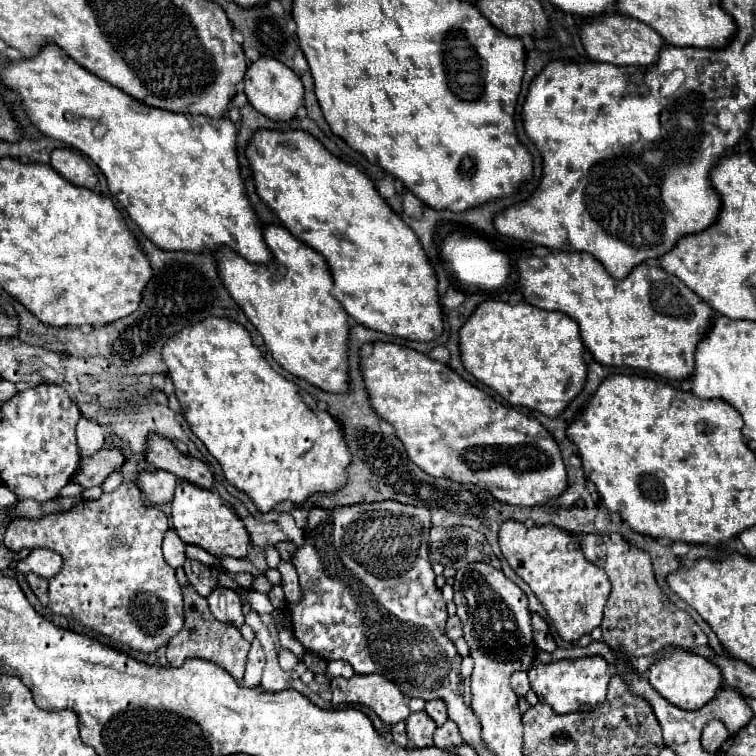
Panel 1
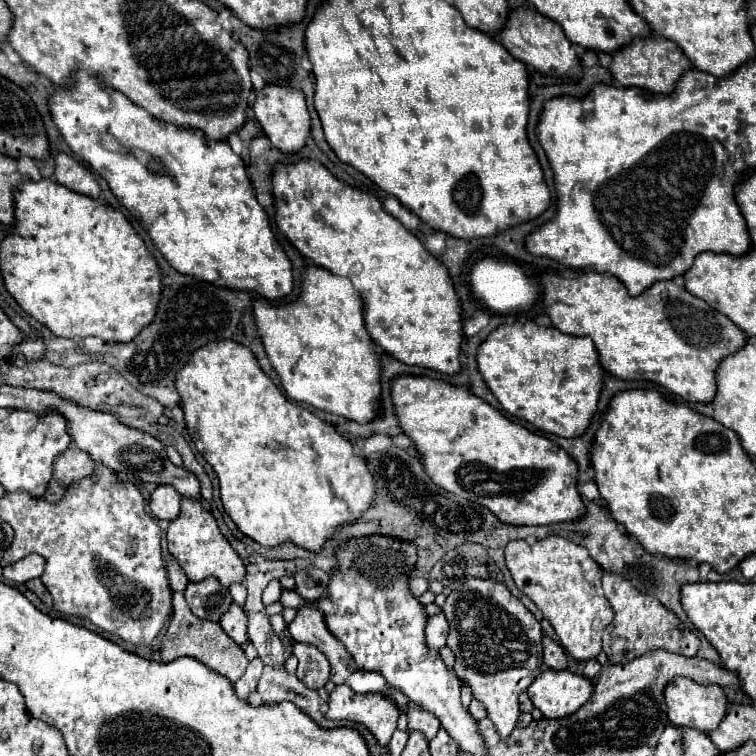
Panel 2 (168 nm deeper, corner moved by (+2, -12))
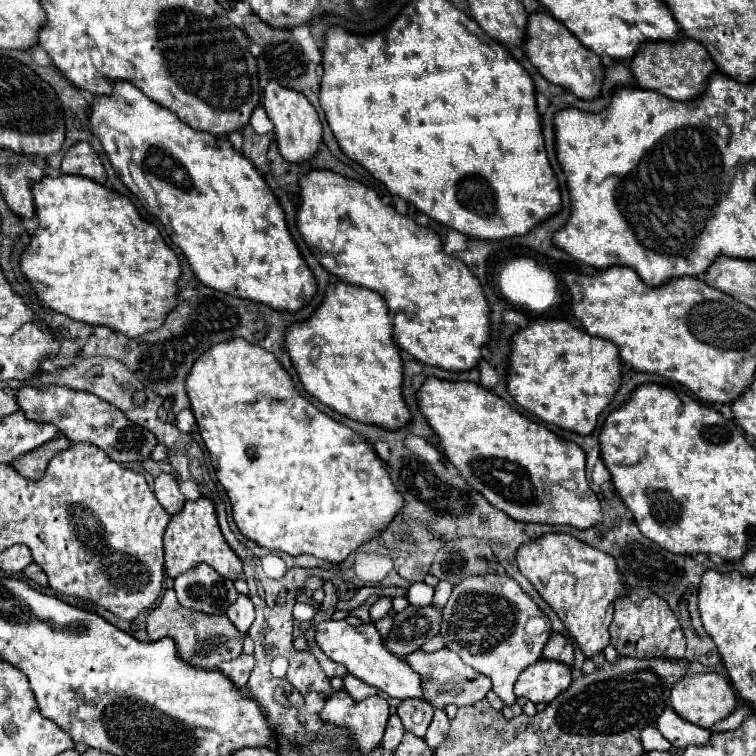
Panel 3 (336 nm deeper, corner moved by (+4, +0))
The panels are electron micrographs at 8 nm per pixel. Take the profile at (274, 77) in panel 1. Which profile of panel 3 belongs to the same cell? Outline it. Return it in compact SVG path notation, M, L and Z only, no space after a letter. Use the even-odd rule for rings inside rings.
M270 80L264 90L262 106L274 124L274 136L276 136L276 144L278 144L282 158L292 164L310 162L318 154L318 148L322 144L322 124L312 104L308 104L308 98L300 96L300 92L292 92L276 84L274 80Z

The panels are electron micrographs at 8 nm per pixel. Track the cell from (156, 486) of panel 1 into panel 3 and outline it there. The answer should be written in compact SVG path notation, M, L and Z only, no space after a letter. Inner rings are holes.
M160 474L154 480L154 494L162 504L162 508L168 512L168 516L178 514L186 502L184 494L178 488L178 482L170 474Z

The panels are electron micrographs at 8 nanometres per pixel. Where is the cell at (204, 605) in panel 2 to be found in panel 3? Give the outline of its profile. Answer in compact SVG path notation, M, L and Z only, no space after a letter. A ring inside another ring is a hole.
M204 564L192 572L180 574L174 580L174 592L184 608L204 614L226 614L228 606L238 598L232 580Z

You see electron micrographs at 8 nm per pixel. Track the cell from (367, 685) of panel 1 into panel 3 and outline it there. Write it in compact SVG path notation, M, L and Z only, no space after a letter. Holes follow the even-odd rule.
M340 690L340 692L334 692L330 698L326 698L326 706L322 708L320 712L320 720L322 722L330 722L334 726L340 726L344 730L348 730L348 738L352 740L350 748L360 752L360 754L366 754L366 752L372 752L382 736L384 736L384 728L386 728L386 722L388 722L388 702L382 698L382 696L370 696L362 702L356 702L346 690Z

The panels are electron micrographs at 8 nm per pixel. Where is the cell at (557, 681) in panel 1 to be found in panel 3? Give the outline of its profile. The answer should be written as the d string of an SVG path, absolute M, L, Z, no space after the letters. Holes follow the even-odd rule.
M538 660L528 666L514 684L514 694L532 700L534 704L554 700L572 684L572 670L560 662Z

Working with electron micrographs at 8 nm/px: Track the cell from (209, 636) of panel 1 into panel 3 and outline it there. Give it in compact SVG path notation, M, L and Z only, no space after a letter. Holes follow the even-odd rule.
M166 590L158 608L146 616L146 632L150 640L160 640L164 636L170 636L176 642L178 658L190 666L204 670L212 670L216 664L232 660L242 654L242 634L228 620L228 616L208 616L204 612L186 610L176 600L174 590Z

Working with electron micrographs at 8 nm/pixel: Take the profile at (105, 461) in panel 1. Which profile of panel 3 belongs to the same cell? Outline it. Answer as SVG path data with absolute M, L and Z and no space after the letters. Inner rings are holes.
M56 436L54 440L50 440L48 444L42 444L38 446L36 450L32 452L26 452L24 456L16 458L14 462L10 462L10 466L24 478L40 478L44 474L44 468L48 466L48 462L52 460L52 456L56 456L56 452L64 450L68 446L68 440L66 436Z

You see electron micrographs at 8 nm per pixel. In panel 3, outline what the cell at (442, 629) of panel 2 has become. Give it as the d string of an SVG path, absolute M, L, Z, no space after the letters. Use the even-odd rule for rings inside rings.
M408 606L394 616L394 626L382 640L384 648L396 656L416 652L440 630L440 610L434 606Z

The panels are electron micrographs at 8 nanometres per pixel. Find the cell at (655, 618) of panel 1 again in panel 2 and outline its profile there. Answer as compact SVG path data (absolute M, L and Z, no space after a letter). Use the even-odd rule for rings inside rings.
M610 570L602 572L602 588L606 600L614 608L614 620L604 628L602 636L602 650L606 652L610 664L626 664L652 650L666 650L680 656L696 656L696 652L700 650L700 638L692 630L688 630L670 610L658 604L654 596L640 592L630 584L630 580Z

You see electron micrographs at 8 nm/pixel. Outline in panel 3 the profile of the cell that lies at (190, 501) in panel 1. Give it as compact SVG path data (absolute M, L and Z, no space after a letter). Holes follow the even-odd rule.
M200 496L194 502L188 500L184 508L170 518L170 524L164 534L164 550L166 550L166 574L172 580L178 578L182 572L196 568L198 564L208 564L218 574L230 580L236 580L242 574L242 560L232 552L232 548L224 540L216 520L214 502L206 496Z

